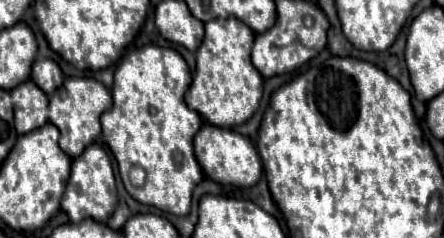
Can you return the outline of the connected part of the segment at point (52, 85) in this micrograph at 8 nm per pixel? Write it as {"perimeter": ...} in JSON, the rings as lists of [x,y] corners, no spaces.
{"perimeter":[[[44,58],[44,60],[36,60],[34,66],[32,66],[32,76],[30,76],[40,88],[42,92],[46,92],[48,96],[62,84],[64,76],[62,76],[62,70],[60,66],[50,60],[50,58]]]}

